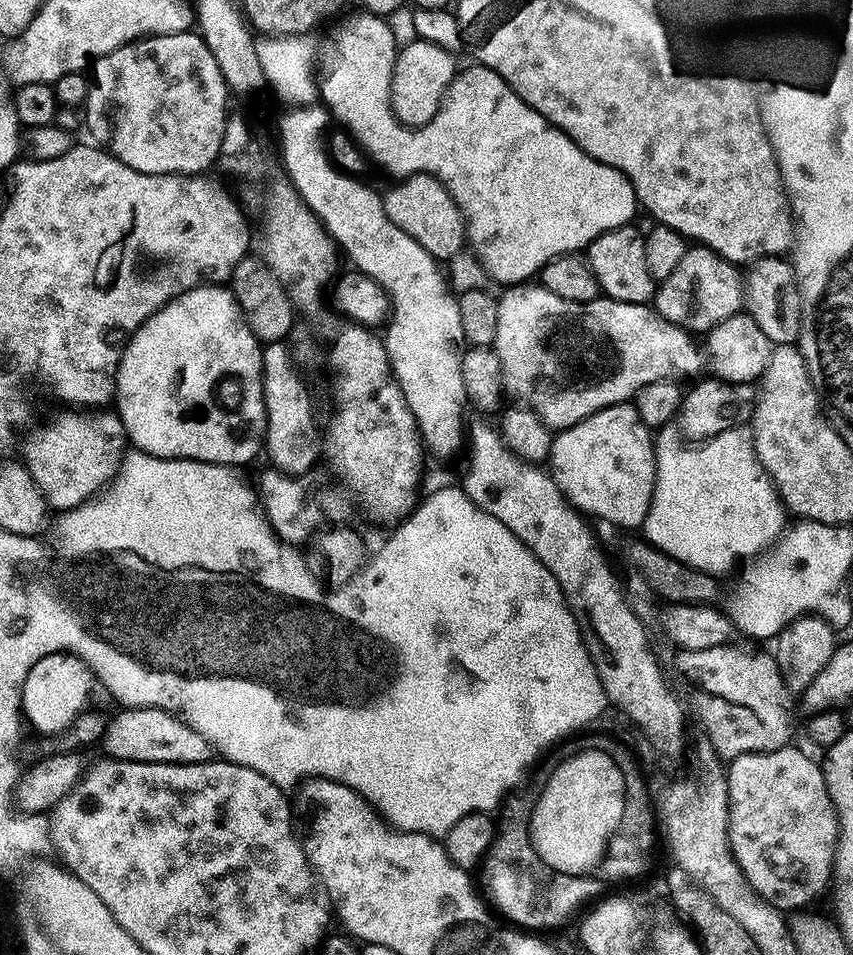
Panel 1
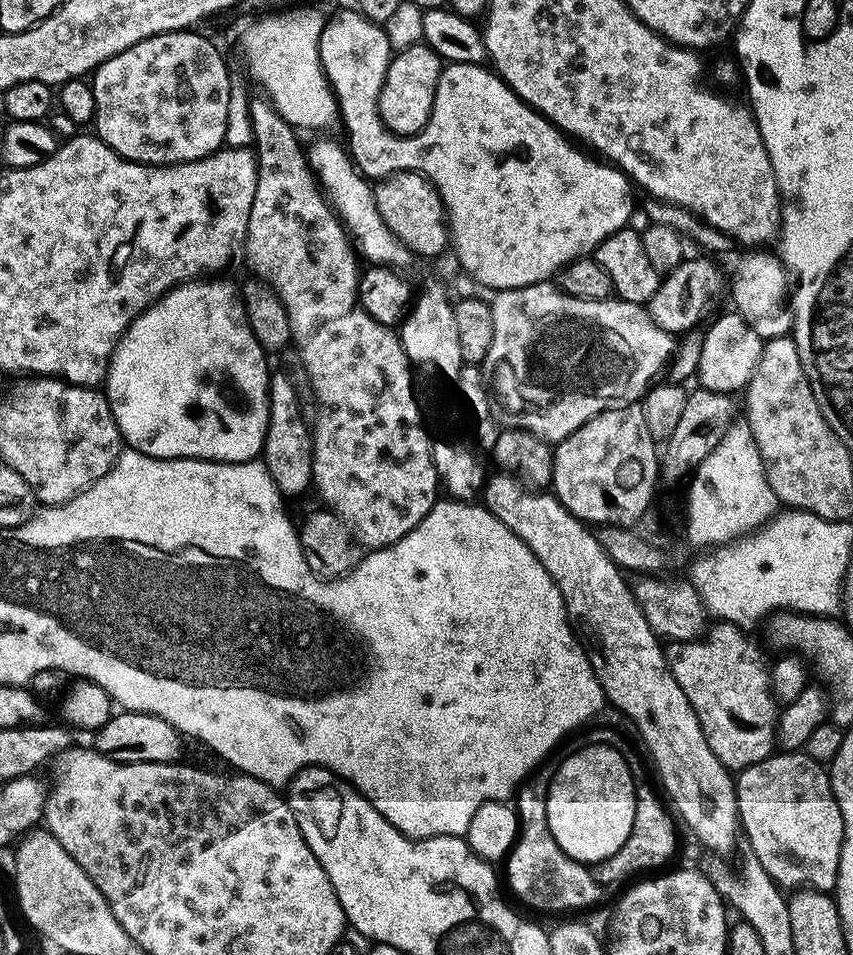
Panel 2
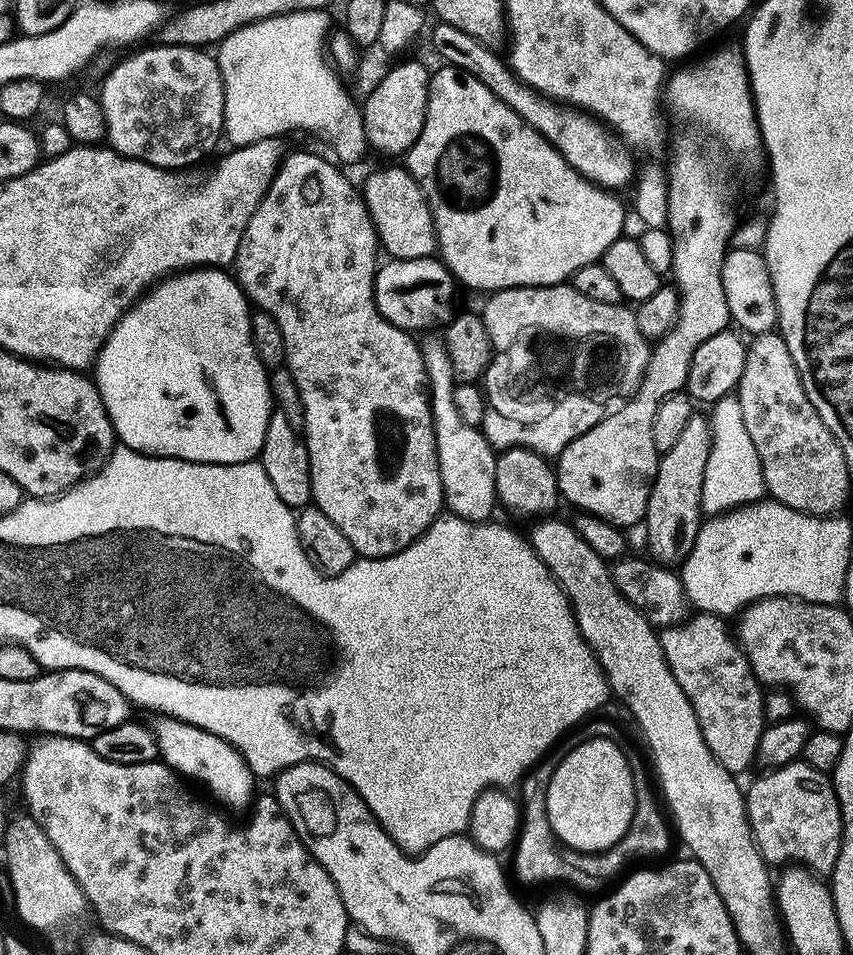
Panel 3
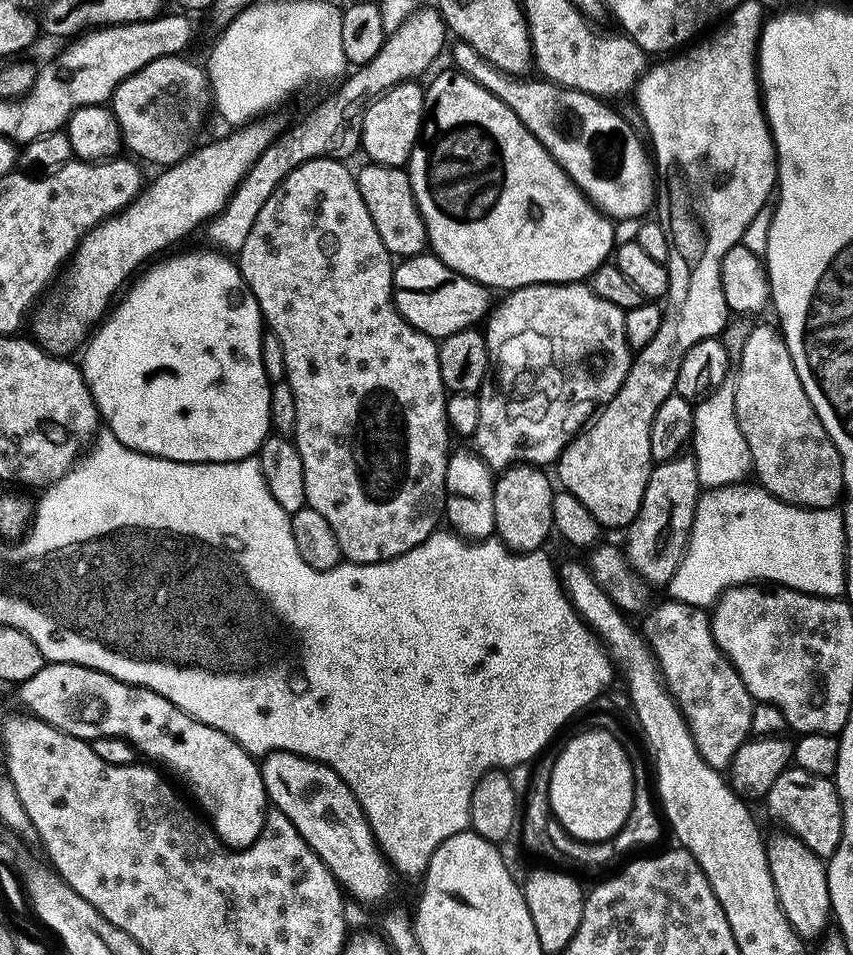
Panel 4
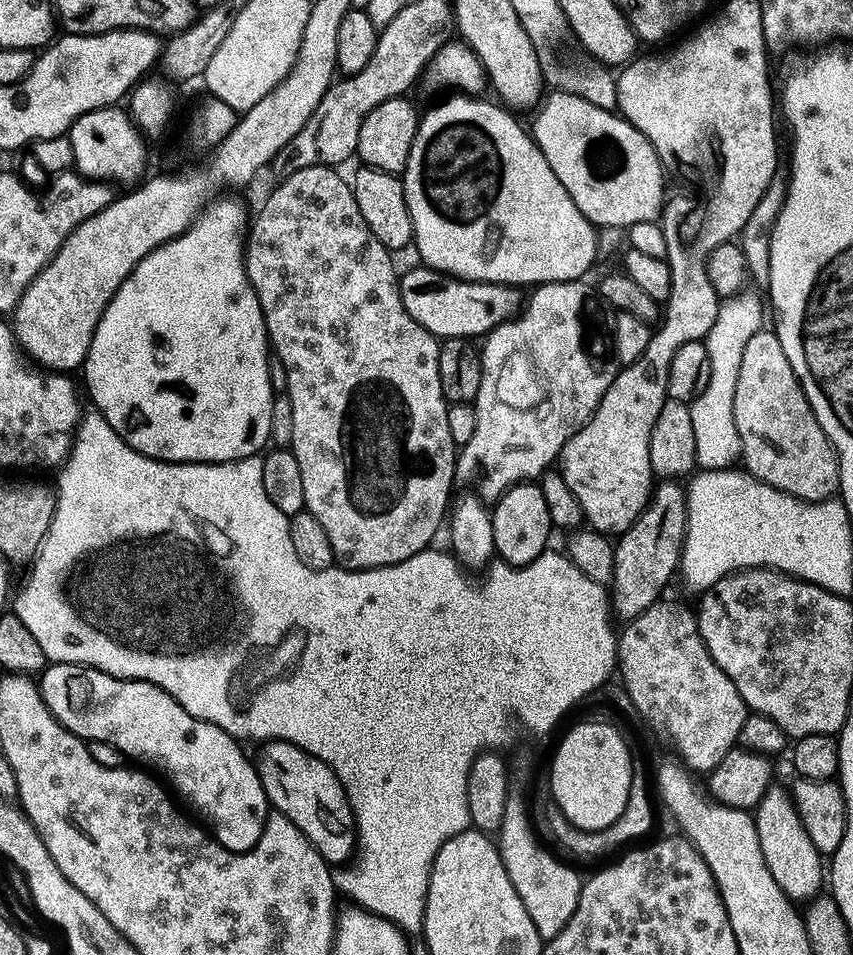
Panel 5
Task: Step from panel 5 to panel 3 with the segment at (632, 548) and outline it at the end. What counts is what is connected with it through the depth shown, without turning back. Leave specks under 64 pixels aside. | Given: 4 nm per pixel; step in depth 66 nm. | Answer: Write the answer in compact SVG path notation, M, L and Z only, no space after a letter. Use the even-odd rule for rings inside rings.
M694 414L690 422L686 422L678 442L670 446L656 461L656 477L652 479L652 489L648 505L644 511L642 529L648 539L647 555L657 564L675 565L681 558L688 555L694 546L696 535L702 523L702 490L706 462L712 449L714 428L700 414Z

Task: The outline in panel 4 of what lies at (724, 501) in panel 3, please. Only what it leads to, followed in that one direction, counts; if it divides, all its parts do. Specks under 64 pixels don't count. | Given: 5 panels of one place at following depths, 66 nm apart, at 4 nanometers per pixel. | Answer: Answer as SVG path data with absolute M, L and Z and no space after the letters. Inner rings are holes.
M732 382L719 384L694 408L690 448L696 457L696 465L705 489L721 488L724 484L739 484L747 477L744 475L749 475L752 466L750 446L746 446L746 438L742 438L742 430L738 426L734 410L735 389L736 385Z

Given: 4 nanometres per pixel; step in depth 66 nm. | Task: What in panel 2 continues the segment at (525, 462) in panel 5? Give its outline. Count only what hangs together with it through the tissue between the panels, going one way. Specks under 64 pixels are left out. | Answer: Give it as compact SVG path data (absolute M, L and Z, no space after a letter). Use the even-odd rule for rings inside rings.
M545 282L542 284L531 284L525 288L505 288L495 293L496 297L491 297L492 317L494 318L494 342L488 351L489 357L496 359L496 377L491 377L490 384L494 389L494 396L500 399L500 404L512 415L511 423L517 428L525 428L530 434L548 441L555 446L561 440L574 434L578 426L590 422L598 414L606 410L615 408L627 408L628 405L637 403L649 388L653 387L656 375L663 373L667 369L672 353L675 352L677 341L673 333L662 330L648 316L648 309L643 304L626 302L619 298L609 298L607 300L583 300L574 298L569 292L563 292L555 283Z

